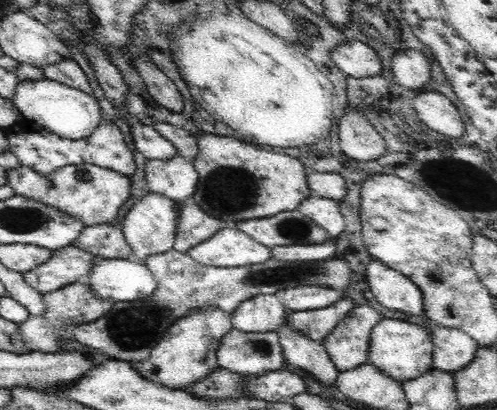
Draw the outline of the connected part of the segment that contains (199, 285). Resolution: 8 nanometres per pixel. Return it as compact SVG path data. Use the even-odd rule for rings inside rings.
M172 248L163 254L149 255L144 260L144 264L154 273L157 278L157 289L145 300L134 300L133 302L115 302L110 311L102 317L90 321L90 323L74 323L68 325L68 333L71 339L78 345L78 348L88 347L92 351L103 353L109 358L130 363L142 363L149 359L154 347L163 338L166 329L174 323L174 319L186 315L188 311L194 311L198 307L213 305L222 311L231 314L235 307L238 307L244 299L250 299L254 295L274 294L282 289L302 286L322 286L330 287L340 292L352 287L355 281L355 273L350 269L349 263L341 256L334 255L322 261L284 261L276 258L267 262L259 263L256 266L244 267L214 267L198 263L191 255L180 253Z

